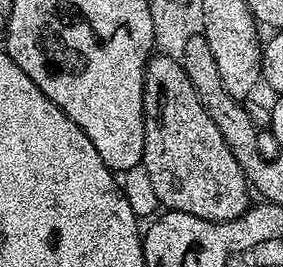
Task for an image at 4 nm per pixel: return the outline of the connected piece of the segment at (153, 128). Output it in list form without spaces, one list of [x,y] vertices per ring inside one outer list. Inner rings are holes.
[[[159,54],[149,58],[144,68],[144,161],[142,164],[146,168],[146,172],[150,172],[154,193],[158,195],[161,207],[165,211],[190,213],[193,216],[201,217],[202,220],[214,222],[234,220],[236,217],[242,216],[250,205],[250,199],[248,199],[250,187],[246,176],[242,172],[242,168],[238,168],[238,160],[234,160],[234,152],[230,152],[226,140],[222,140],[222,132],[218,132],[218,124],[214,124],[214,120],[210,120],[210,112],[206,112],[198,92],[194,92],[194,84],[190,84],[190,76],[186,76],[183,65],[177,59],[175,62],[168,54]]]

